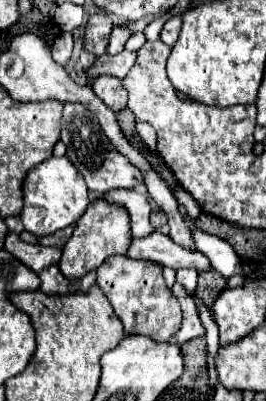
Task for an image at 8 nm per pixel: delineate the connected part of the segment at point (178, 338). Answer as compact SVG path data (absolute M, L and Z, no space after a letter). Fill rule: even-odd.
M175 282L173 294L181 302L181 308L183 308L183 324L181 324L179 332L171 338L171 342L173 344L183 344L187 340L193 340L197 336L203 336L205 334L205 328L203 328L203 324L199 320L199 312L197 312L197 308L193 304L193 298L187 294L187 290L179 282Z

